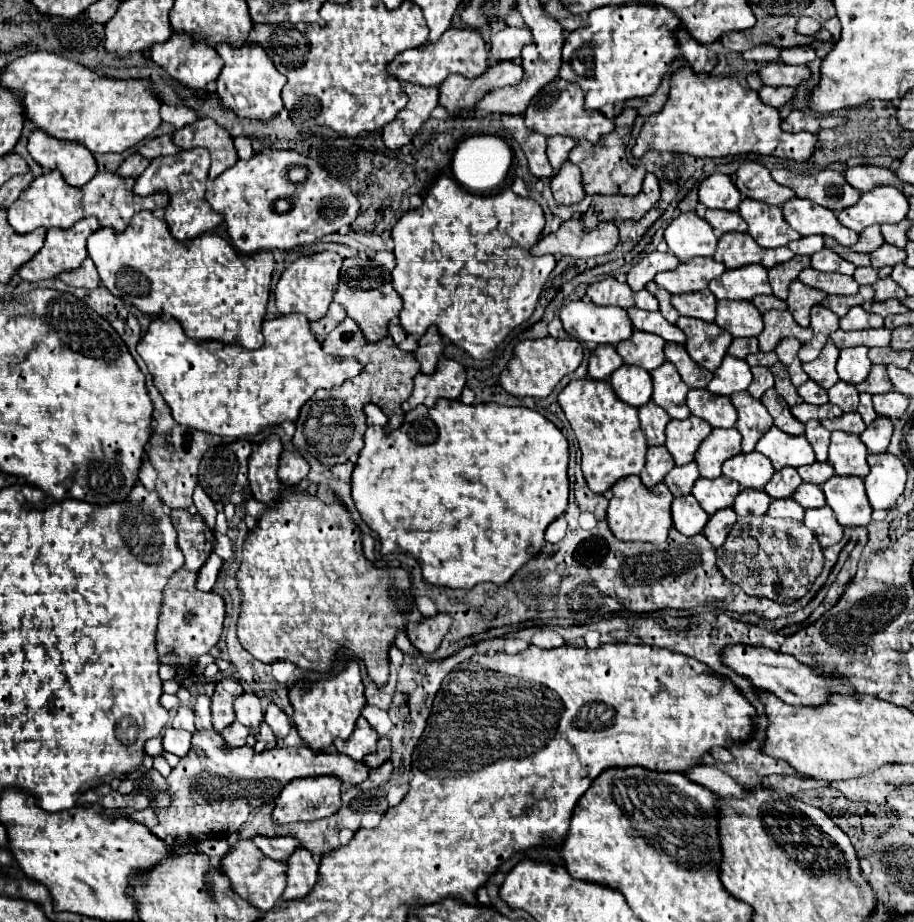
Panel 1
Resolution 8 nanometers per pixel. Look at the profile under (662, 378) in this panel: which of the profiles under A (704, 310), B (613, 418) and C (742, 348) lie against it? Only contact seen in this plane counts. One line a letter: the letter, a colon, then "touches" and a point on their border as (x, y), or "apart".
A: apart
B: apart
C: apart

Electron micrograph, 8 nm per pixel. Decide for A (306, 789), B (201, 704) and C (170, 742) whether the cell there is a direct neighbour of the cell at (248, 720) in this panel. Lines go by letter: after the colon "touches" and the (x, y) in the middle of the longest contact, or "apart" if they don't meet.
A: apart
B: apart
C: apart

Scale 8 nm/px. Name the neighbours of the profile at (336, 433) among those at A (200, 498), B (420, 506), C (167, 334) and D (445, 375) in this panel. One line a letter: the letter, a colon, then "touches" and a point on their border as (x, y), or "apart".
A: apart
B: touches (387, 421)
C: touches (334, 385)
D: touches (413, 385)

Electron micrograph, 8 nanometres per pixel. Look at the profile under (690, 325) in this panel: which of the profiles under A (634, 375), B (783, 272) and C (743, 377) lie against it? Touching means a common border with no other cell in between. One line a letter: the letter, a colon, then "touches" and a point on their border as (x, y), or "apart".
A: apart
B: apart
C: touches (720, 363)

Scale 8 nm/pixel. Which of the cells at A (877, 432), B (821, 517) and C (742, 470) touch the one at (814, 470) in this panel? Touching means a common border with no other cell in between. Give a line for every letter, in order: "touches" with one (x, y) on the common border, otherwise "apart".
A: apart
B: apart
C: apart

